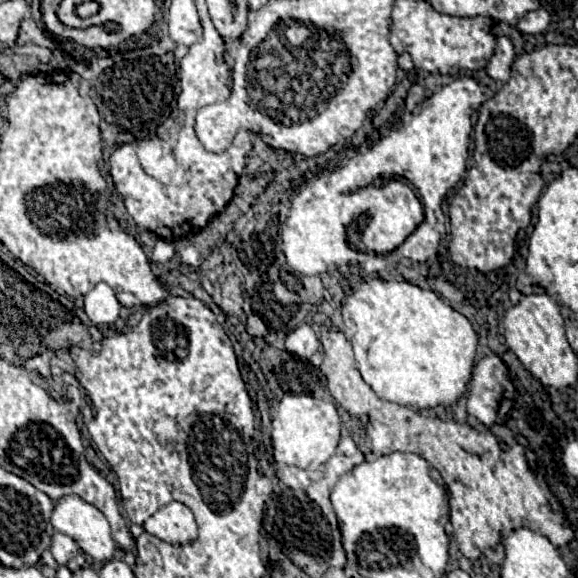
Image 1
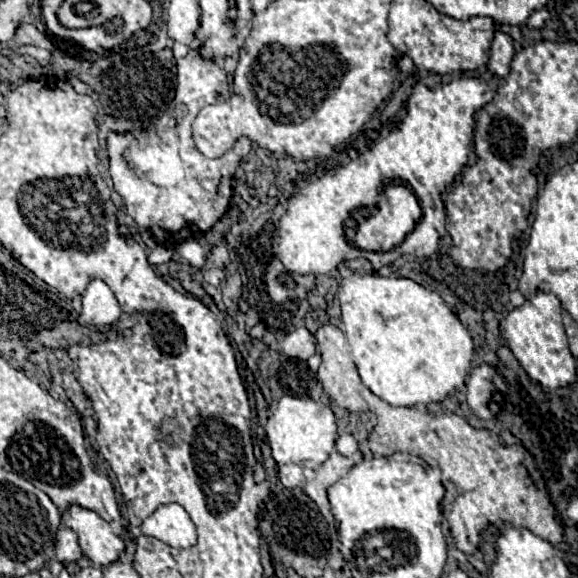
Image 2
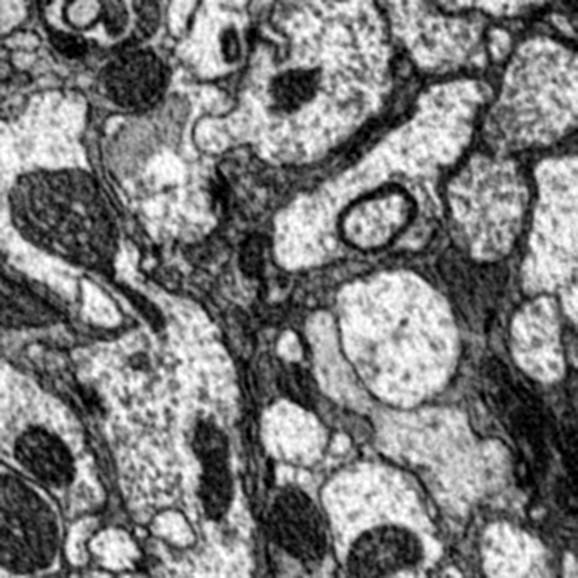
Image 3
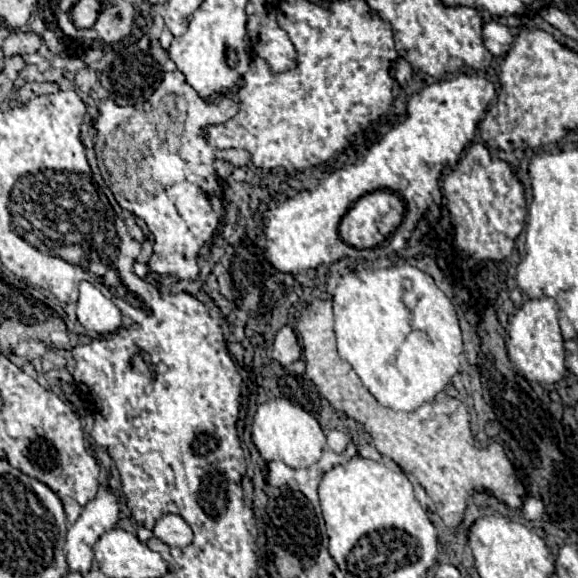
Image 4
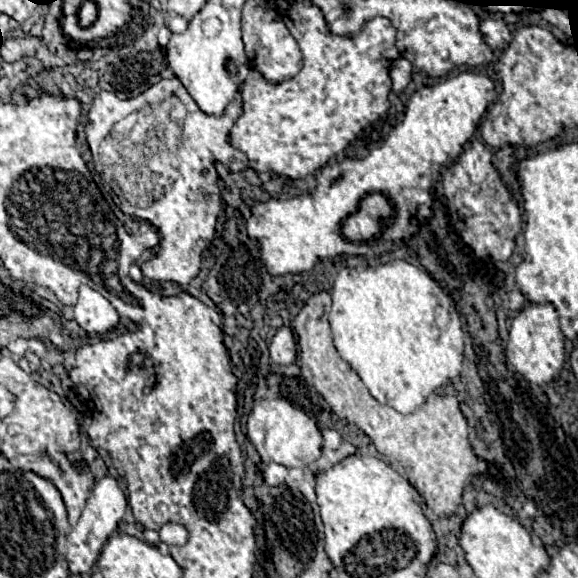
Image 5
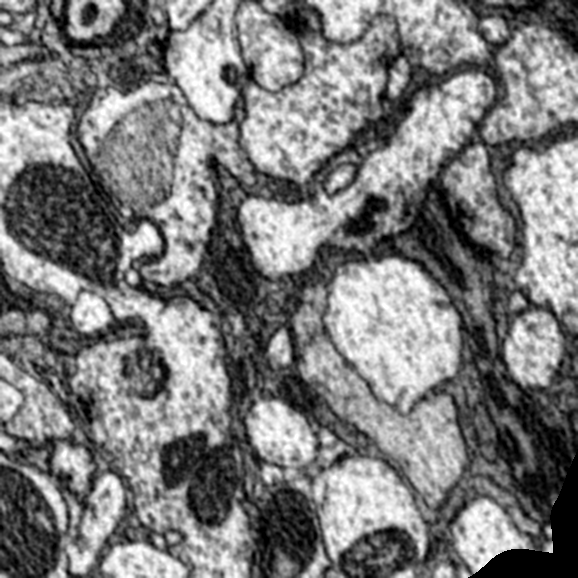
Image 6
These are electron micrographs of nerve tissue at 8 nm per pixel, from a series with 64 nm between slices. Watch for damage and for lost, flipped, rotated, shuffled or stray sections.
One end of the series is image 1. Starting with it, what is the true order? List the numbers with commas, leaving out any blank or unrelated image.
1, 2, 3, 4, 5, 6

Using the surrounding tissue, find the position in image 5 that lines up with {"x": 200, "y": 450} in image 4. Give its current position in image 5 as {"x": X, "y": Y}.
{"x": 200, "y": 450}

